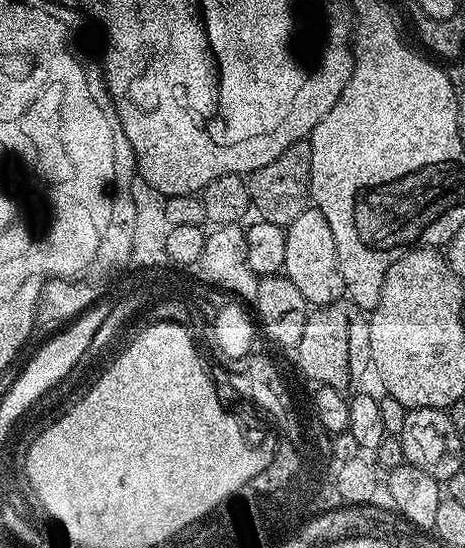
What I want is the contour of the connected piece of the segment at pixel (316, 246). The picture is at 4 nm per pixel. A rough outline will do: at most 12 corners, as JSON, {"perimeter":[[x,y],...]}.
{"perimeter":[[318,207],[285,228],[283,274],[314,308],[345,295]]}

